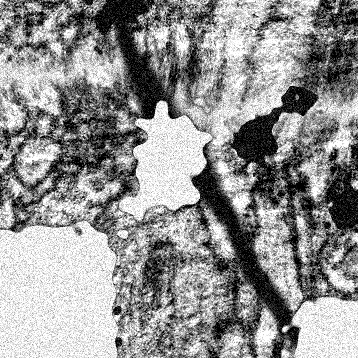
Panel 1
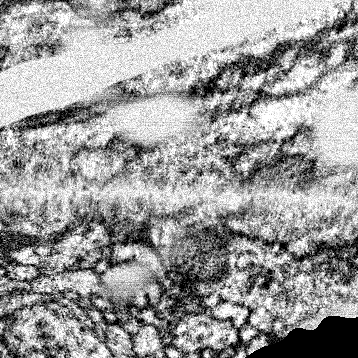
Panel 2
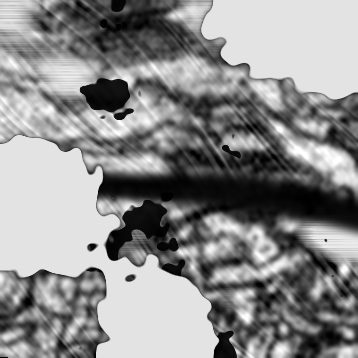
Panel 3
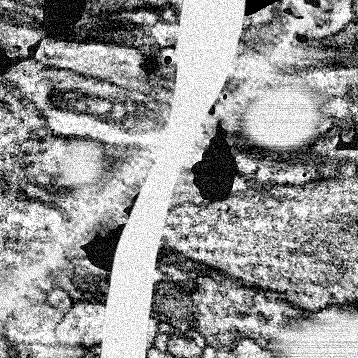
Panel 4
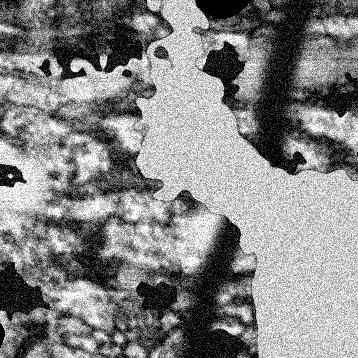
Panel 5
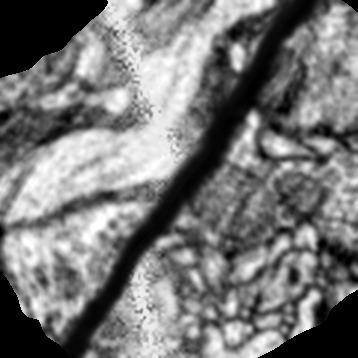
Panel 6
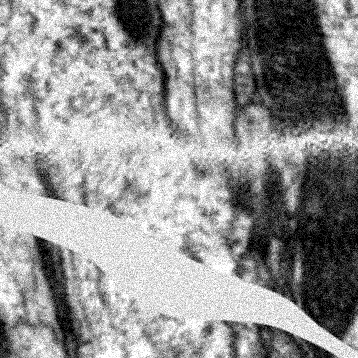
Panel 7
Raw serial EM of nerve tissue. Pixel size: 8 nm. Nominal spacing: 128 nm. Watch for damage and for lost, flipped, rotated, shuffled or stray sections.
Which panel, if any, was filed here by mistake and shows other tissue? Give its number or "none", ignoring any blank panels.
7

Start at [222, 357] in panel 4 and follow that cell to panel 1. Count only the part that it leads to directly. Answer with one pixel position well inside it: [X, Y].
[23, 195]

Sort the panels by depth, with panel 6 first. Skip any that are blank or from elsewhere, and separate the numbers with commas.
6, 2, 1, 4, 5, 3

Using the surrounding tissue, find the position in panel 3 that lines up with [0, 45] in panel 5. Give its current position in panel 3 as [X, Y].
[15, 55]

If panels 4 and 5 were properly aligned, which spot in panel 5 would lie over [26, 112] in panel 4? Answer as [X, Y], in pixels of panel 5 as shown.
[43, 122]

